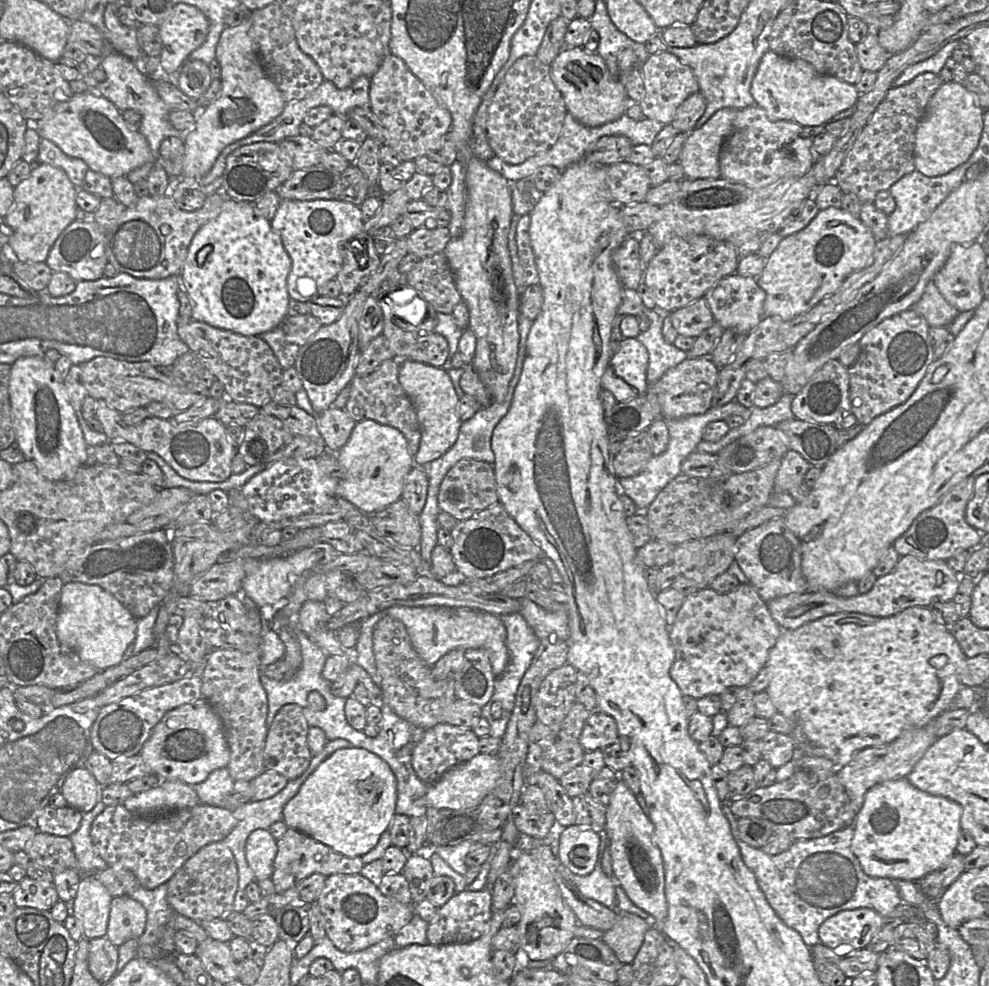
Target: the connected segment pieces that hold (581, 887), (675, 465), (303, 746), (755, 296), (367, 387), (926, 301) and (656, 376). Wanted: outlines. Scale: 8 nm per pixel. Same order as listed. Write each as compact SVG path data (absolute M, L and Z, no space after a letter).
M605 828L598 832L600 845L598 860L594 870L585 876L573 875L572 881L580 893L610 909L617 909L615 888L619 885L615 877L609 878L602 870L602 856L607 846L607 832Z
M735 399L721 407L711 407L707 412L698 415L690 415L678 419L667 419L666 424L669 431L669 443L666 450L659 455L653 455L646 466L638 474L619 478L618 487L620 493L630 497L638 512L644 512L653 502L659 492L675 477L681 474L683 461L696 450L697 445L702 440L706 426L718 420L725 420L731 415L742 416L745 420L750 416L751 408L747 408Z
M297 704L283 705L267 729L263 750L264 771L277 772L289 781L301 776L309 766L312 758L307 743L308 730L309 725L303 715L301 707Z
M736 273L715 282L705 293L713 318L725 329L736 329L741 334L749 334L764 318L766 293L757 283L757 278L743 277Z
M386 360L372 373L355 376L345 410L356 422L374 420L398 429L406 438L410 455L415 458L421 440L420 425L413 402L399 382L399 361Z
M934 281L927 284L913 309L926 319L930 327L949 327L960 313L946 301Z
M657 305L653 310L644 309L638 316L638 322L647 317L650 326L645 332L641 332L636 338L648 350L649 362L647 368L647 381L656 383L670 368L678 365L688 358L687 352L680 350L674 344L667 343L662 335L664 320L671 312L660 310Z

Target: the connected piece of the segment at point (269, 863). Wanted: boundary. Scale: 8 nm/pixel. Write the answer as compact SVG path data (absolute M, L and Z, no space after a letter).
M268 830L252 831L245 846L246 860L254 873L255 881L271 878L277 853L276 840Z

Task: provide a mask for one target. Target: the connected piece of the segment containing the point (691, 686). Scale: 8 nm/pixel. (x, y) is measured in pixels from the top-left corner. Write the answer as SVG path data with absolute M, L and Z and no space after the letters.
M741 583L732 591L718 593L706 587L687 595L669 637L674 648L670 677L683 696L695 699L720 695L729 687L748 686L766 665L769 650L782 629L771 616L767 603L749 583Z

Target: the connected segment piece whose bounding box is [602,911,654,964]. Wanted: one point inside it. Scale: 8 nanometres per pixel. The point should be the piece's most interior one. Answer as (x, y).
(626, 936)

